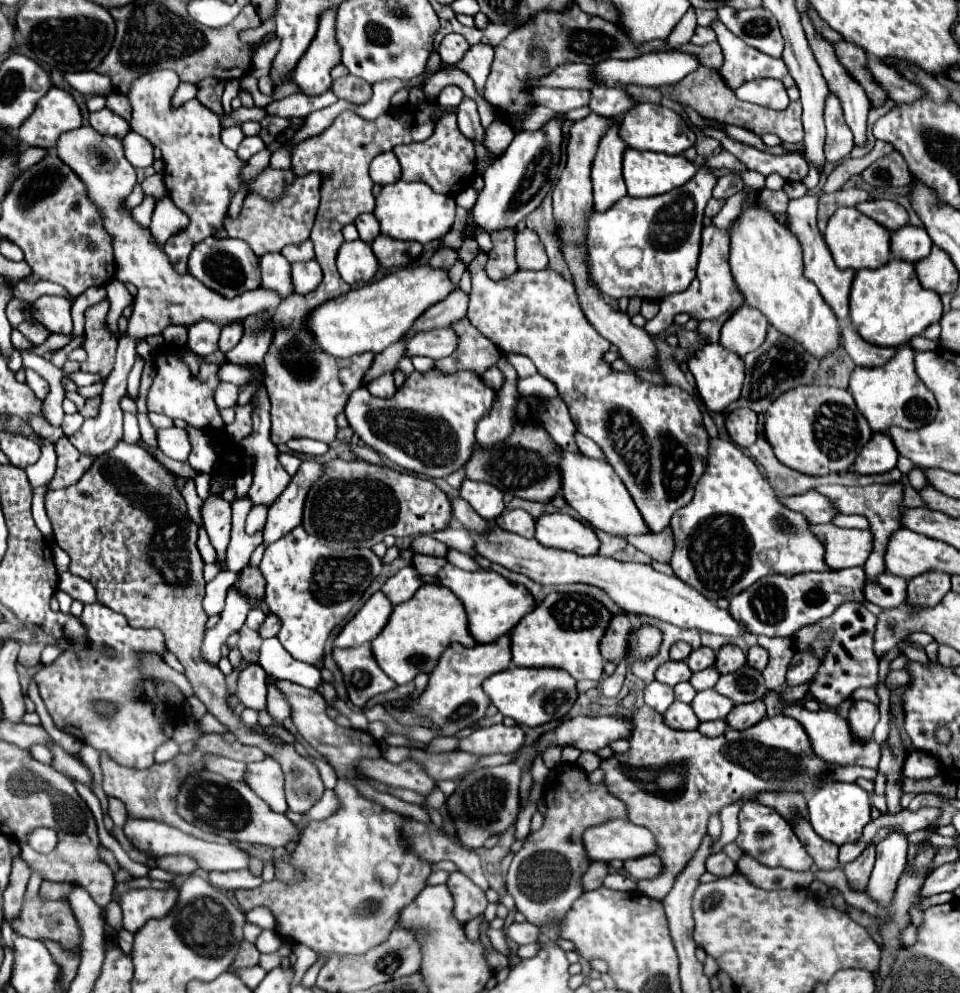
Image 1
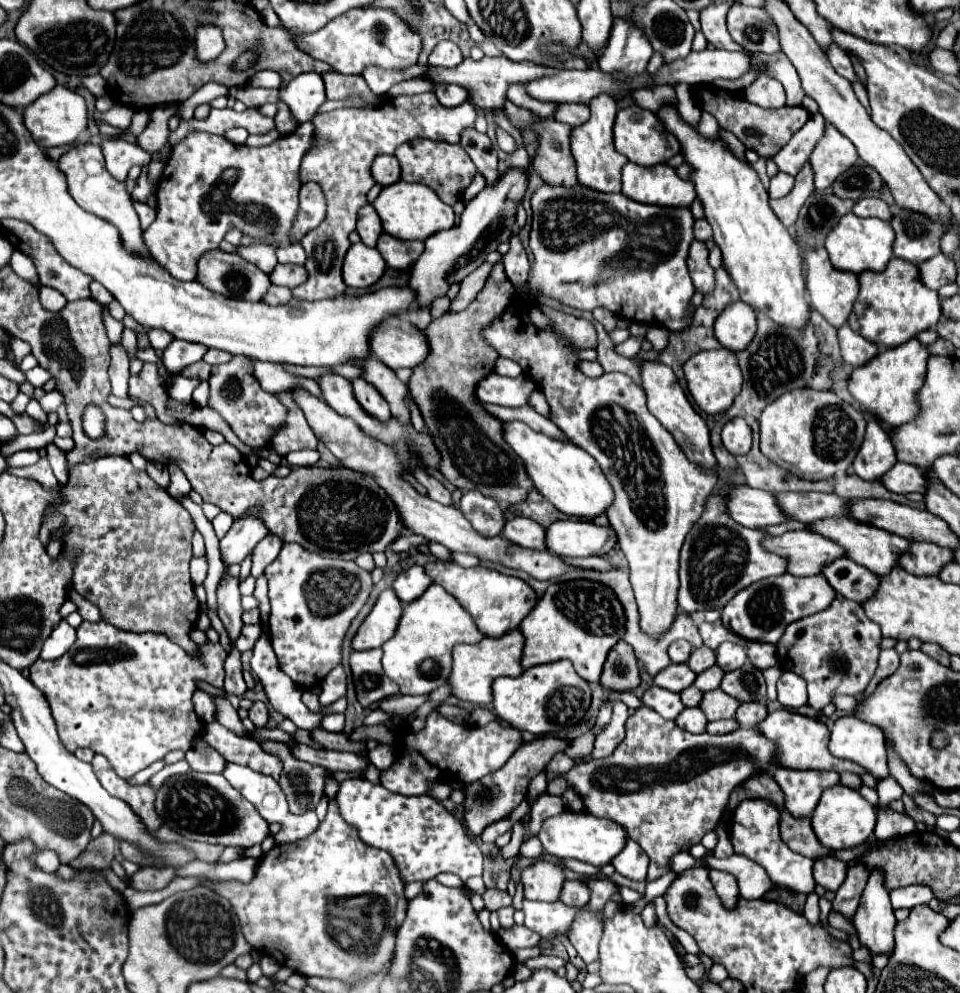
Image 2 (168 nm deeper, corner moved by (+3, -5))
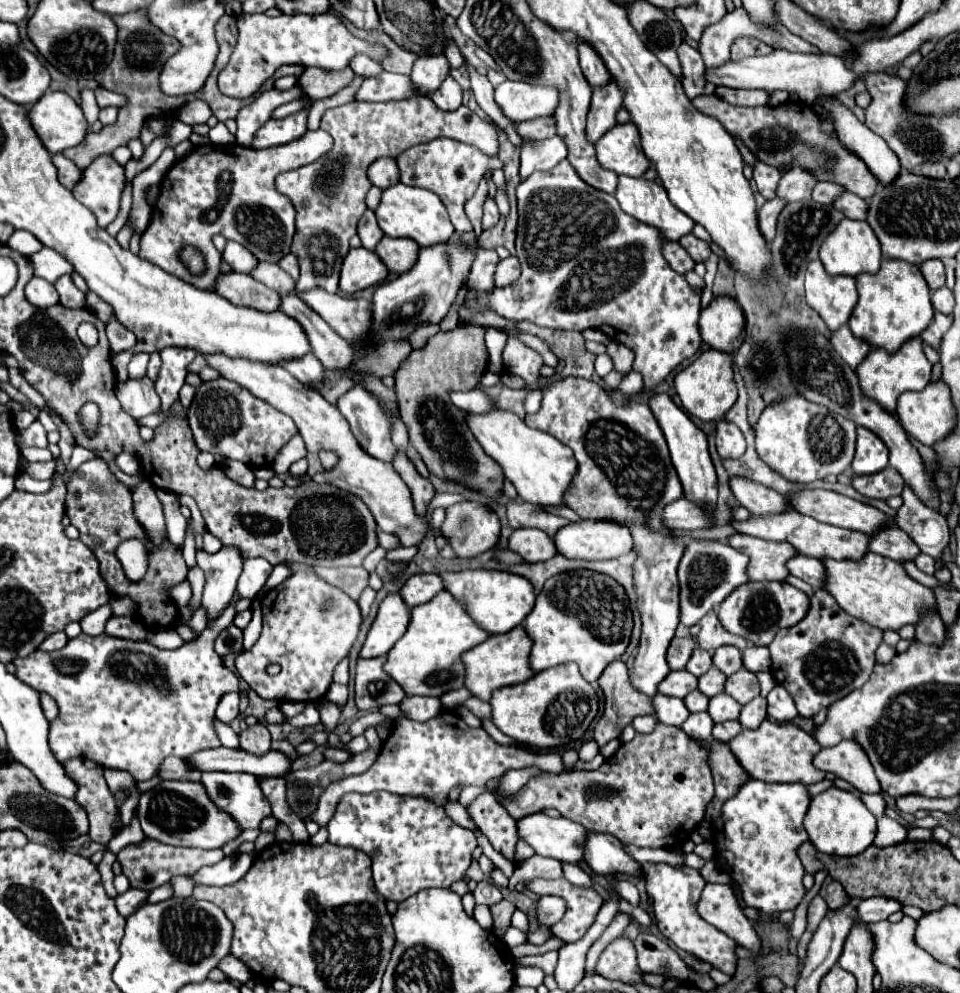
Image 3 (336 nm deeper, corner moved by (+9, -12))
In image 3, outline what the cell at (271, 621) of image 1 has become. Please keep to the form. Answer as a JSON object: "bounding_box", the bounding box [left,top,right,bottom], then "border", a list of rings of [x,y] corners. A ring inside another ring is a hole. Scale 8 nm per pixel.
{"bounding_box":[214,625,242,655],"border":[[[236,625],[226,627],[214,641],[214,649],[218,655],[240,653],[242,651],[242,631]]]}

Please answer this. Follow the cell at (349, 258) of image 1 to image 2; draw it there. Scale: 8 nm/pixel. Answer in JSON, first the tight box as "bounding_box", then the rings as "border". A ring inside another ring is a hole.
{"bounding_box":[342,242,386,288],"border":[[[362,242],[352,244],[346,252],[342,276],[350,288],[368,288],[380,280],[386,270],[386,262],[376,248],[368,248]]]}

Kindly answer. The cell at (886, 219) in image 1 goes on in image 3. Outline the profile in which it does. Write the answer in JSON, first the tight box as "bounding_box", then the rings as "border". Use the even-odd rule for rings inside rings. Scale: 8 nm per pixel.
{"bounding_box":[832,191,868,221],"border":[[[844,191],[842,197],[838,197],[838,201],[832,203],[834,209],[842,211],[848,219],[858,219],[858,221],[864,221],[866,219],[866,213],[868,213],[868,205],[864,199],[860,199],[858,195],[850,193],[850,191]]]}

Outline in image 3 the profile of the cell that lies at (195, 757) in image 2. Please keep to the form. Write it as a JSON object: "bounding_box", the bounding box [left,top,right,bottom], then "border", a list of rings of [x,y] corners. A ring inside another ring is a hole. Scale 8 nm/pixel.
{"bounding_box":[158,757,188,779],"border":[[[166,757],[158,767],[160,779],[188,779],[188,763],[178,757]]]}

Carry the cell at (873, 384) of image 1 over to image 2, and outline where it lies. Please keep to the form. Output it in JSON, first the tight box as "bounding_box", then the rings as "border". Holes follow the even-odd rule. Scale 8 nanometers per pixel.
{"bounding_box":[848,338,930,426],"border":[[[912,338],[910,342],[898,348],[882,350],[872,362],[860,368],[854,368],[848,382],[848,390],[856,400],[856,404],[860,406],[860,410],[870,412],[876,420],[888,426],[900,426],[900,424],[912,422],[920,414],[918,390],[924,384],[928,356],[930,354],[926,346],[922,346],[916,338]]]}

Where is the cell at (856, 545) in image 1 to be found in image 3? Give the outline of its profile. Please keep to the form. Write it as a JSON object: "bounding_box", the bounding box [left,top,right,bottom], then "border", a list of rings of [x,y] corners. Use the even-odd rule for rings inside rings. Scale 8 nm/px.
{"bounding_box":[728,533,796,581],"border":[[[740,533],[732,535],[728,545],[750,557],[746,567],[750,581],[784,581],[788,577],[786,561],[796,553],[788,543],[766,541]]]}

